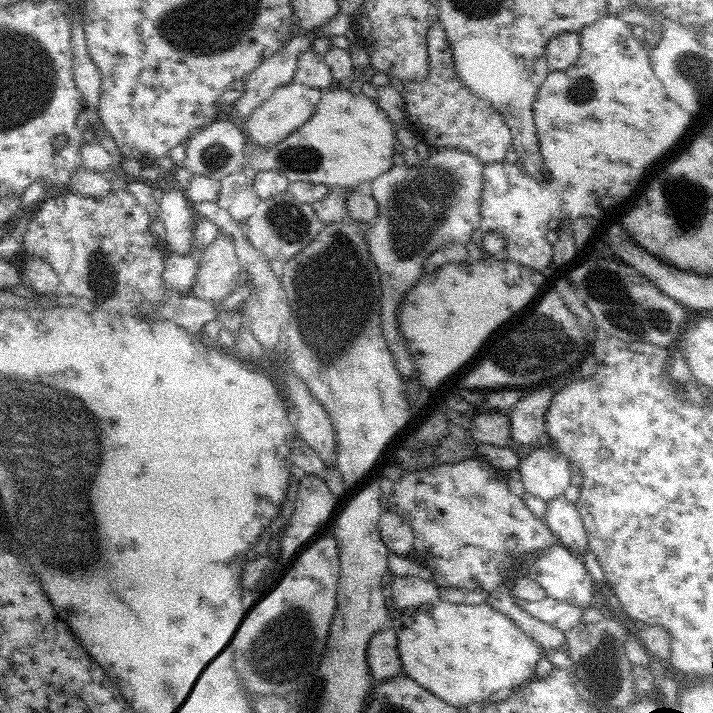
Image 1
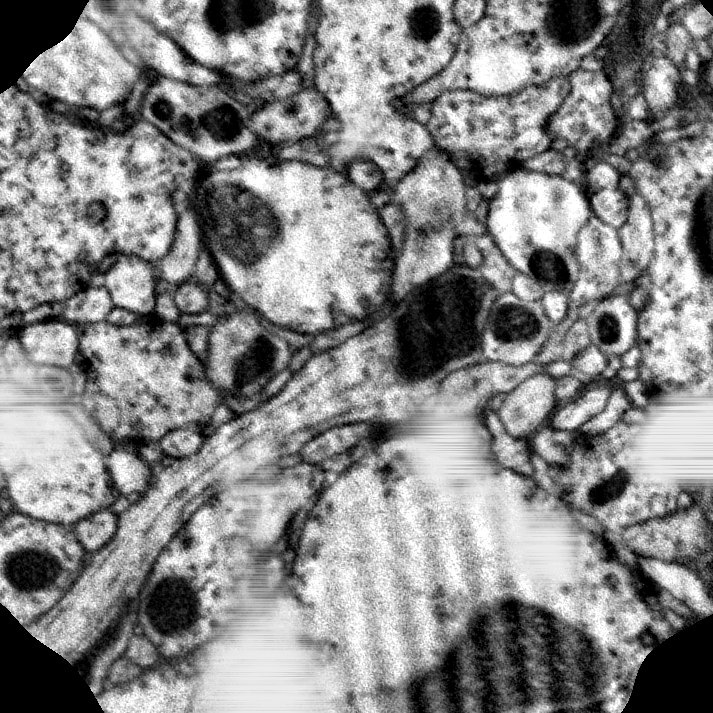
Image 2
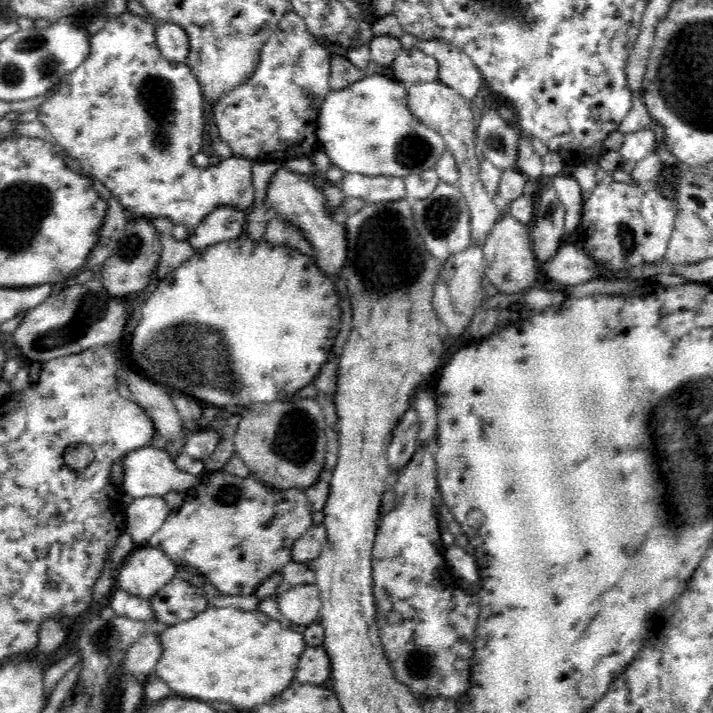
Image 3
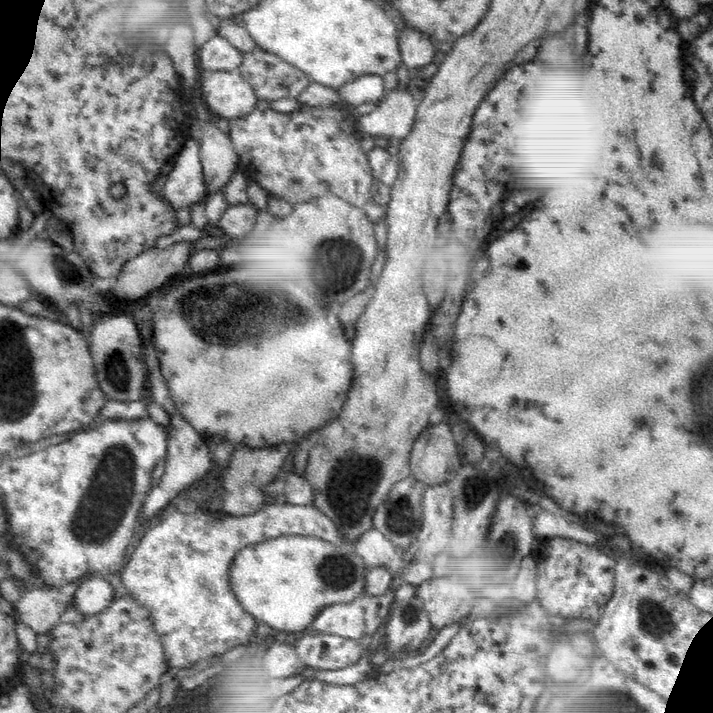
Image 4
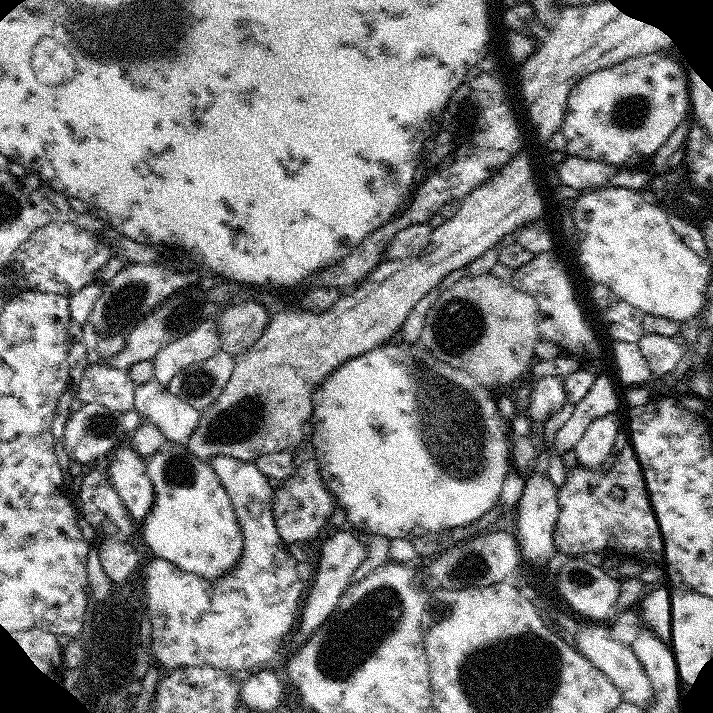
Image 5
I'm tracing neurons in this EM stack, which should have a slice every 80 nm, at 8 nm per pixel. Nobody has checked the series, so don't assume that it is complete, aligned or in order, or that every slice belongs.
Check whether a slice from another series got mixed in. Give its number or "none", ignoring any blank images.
none

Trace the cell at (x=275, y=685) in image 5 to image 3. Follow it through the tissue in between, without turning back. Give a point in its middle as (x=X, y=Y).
(x=172, y=43)

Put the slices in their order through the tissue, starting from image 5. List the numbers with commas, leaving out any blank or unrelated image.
5, 4, 3, 2, 1

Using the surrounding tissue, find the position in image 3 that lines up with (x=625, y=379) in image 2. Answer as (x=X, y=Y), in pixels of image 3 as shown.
(x=550, y=169)

